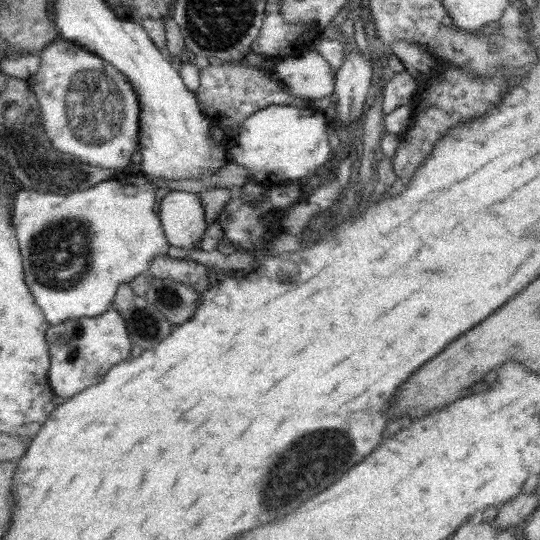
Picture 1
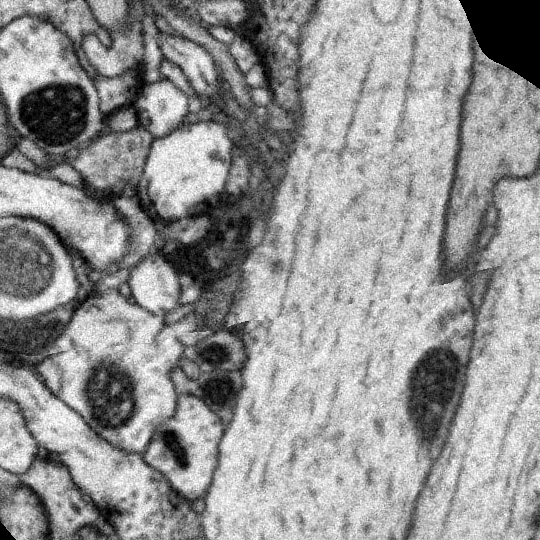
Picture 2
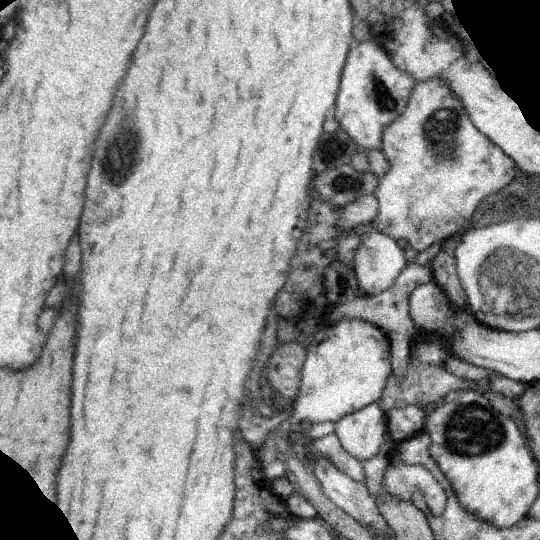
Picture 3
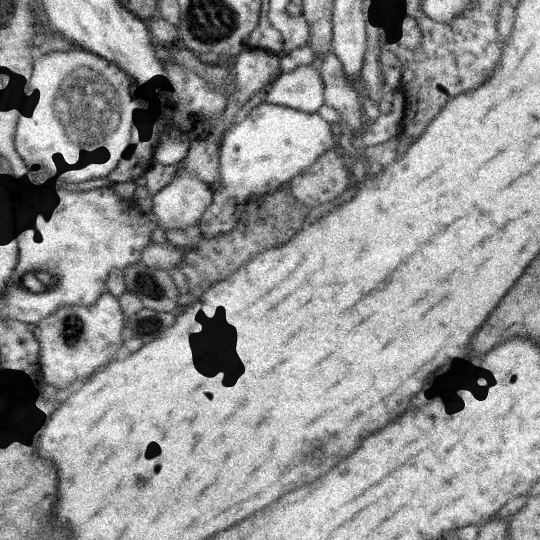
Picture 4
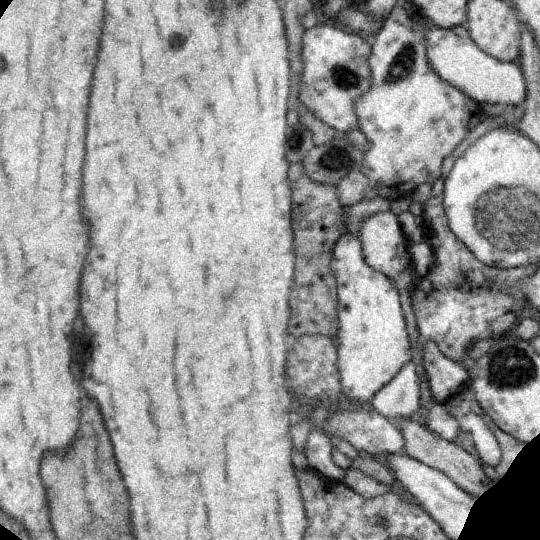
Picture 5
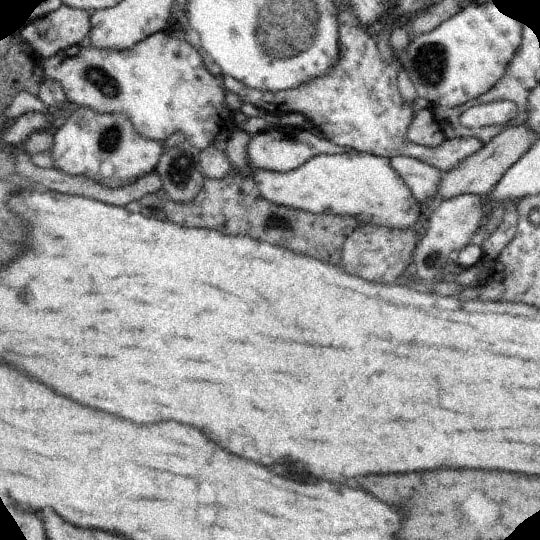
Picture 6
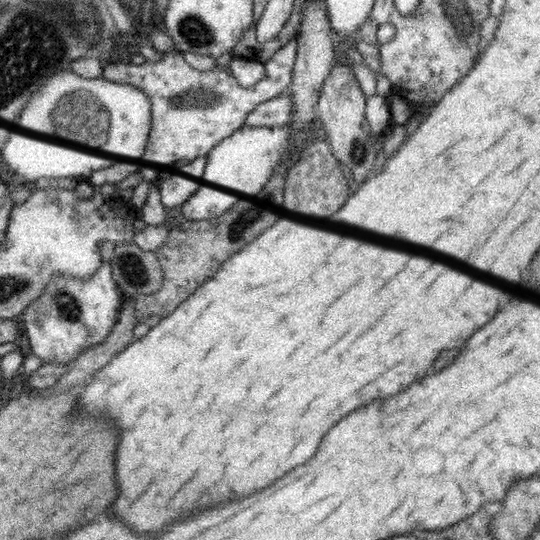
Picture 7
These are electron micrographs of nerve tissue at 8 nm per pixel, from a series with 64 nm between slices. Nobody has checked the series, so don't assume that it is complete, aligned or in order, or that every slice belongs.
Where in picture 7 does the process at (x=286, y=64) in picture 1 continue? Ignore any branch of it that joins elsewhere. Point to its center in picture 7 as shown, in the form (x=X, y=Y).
(x=278, y=112)

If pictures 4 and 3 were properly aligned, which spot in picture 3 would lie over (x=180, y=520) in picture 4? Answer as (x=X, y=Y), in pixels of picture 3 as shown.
(x=184, y=19)

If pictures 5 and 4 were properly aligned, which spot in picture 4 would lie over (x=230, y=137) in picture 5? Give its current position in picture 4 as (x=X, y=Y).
(x=187, y=381)

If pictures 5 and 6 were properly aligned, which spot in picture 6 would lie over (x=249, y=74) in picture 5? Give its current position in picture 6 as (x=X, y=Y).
(x=76, y=235)

